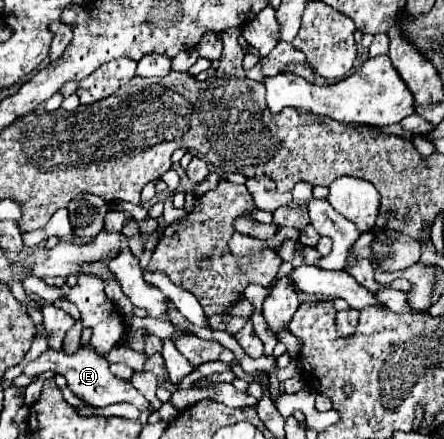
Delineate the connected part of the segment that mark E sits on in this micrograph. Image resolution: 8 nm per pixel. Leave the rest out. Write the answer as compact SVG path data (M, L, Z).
M48 348L36 360L32 360L30 364L26 364L24 374L26 376L38 376L38 374L48 372L48 370L52 370L54 374L62 374L66 378L66 382L68 382L68 388L78 398L82 398L86 404L90 404L90 406L108 406L108 404L128 402L128 404L134 404L138 410L148 410L150 408L148 400L128 380L122 380L122 378L110 374L108 360L102 358L102 356L98 356L94 350L80 348L78 352L68 354L64 348L62 350Z

